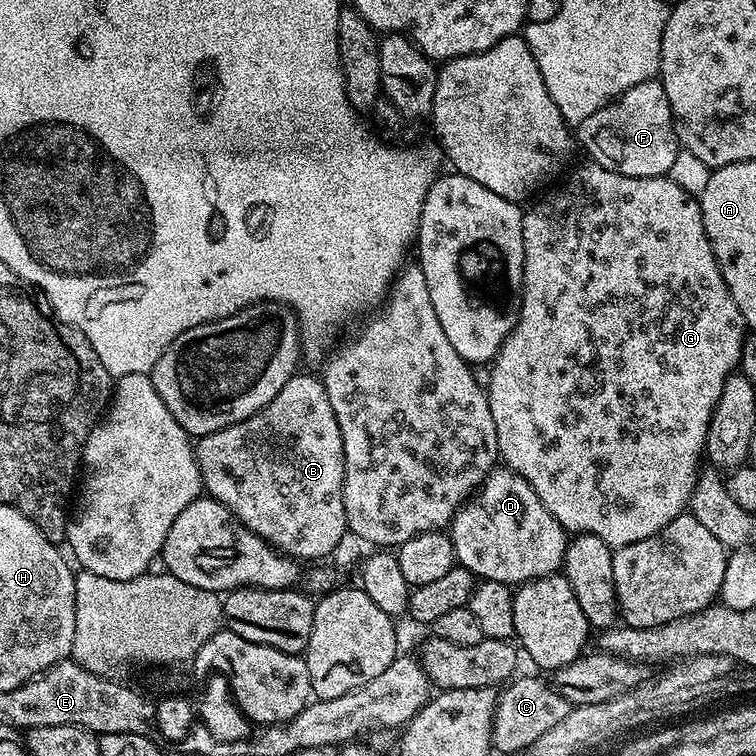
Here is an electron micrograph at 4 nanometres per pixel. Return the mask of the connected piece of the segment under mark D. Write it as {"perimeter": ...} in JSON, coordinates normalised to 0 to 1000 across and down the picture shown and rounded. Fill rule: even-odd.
{"perimeter":[[[671,616],[652,619],[628,655],[608,668],[598,684],[595,708],[607,750],[622,754],[635,767],[652,767],[673,775],[737,761],[746,750],[746,734],[754,713],[753,705],[735,689],[733,680],[717,669],[717,659],[712,659],[704,644]]]}

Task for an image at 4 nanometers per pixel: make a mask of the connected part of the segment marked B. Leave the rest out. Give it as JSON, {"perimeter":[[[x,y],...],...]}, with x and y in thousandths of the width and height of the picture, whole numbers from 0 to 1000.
{"perimeter":[[[393,495],[362,521],[362,526],[347,542],[331,548],[320,558],[310,558],[310,563],[299,563],[294,569],[283,569],[283,574],[272,574],[258,583],[259,610],[265,623],[265,638],[269,649],[279,656],[282,661],[294,664],[304,680],[310,680],[321,690],[341,712],[347,712],[358,720],[377,735],[386,737],[388,741],[398,743],[423,743],[427,735],[434,735],[450,718],[460,704],[460,692],[458,690],[458,669],[452,664],[452,643],[455,642],[455,597],[452,595],[452,574],[447,569],[447,553],[442,553],[442,537],[437,537],[437,526],[431,521],[431,511],[422,496],[401,497]]]}

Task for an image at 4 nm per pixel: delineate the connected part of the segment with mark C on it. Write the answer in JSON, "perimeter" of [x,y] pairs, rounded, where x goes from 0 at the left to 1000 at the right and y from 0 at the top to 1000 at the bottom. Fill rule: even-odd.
{"perimeter":[[[684,893],[660,917],[656,927],[656,943],[651,951],[649,988],[655,993],[657,989],[661,995],[692,996],[717,971],[743,955],[753,938],[753,926],[724,898],[720,901],[709,894]]]}

